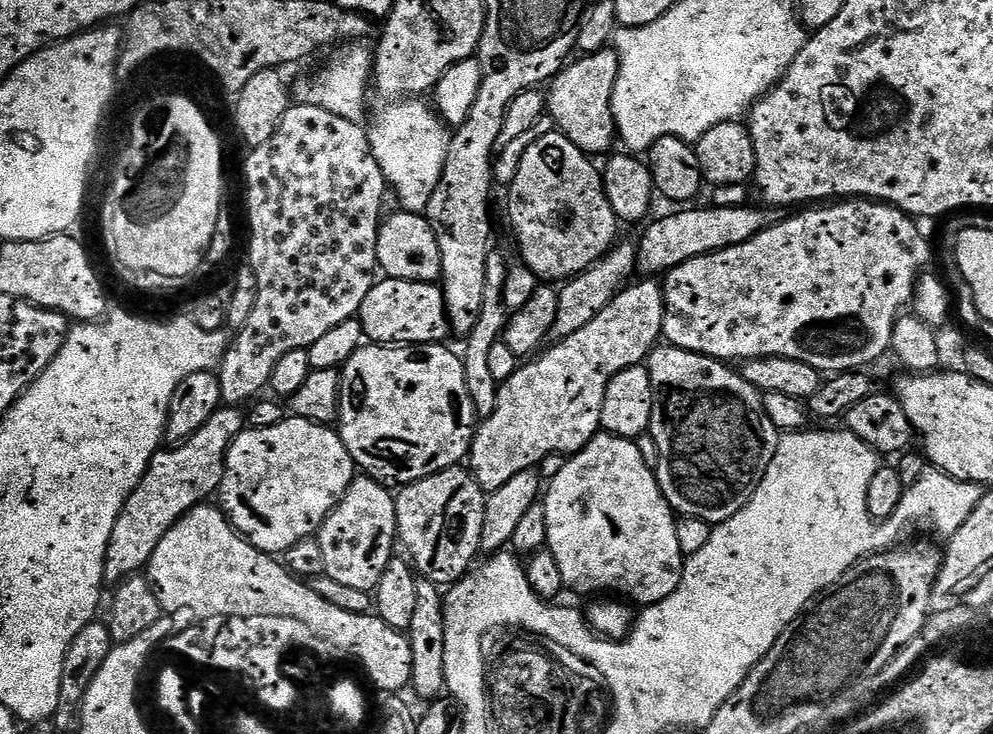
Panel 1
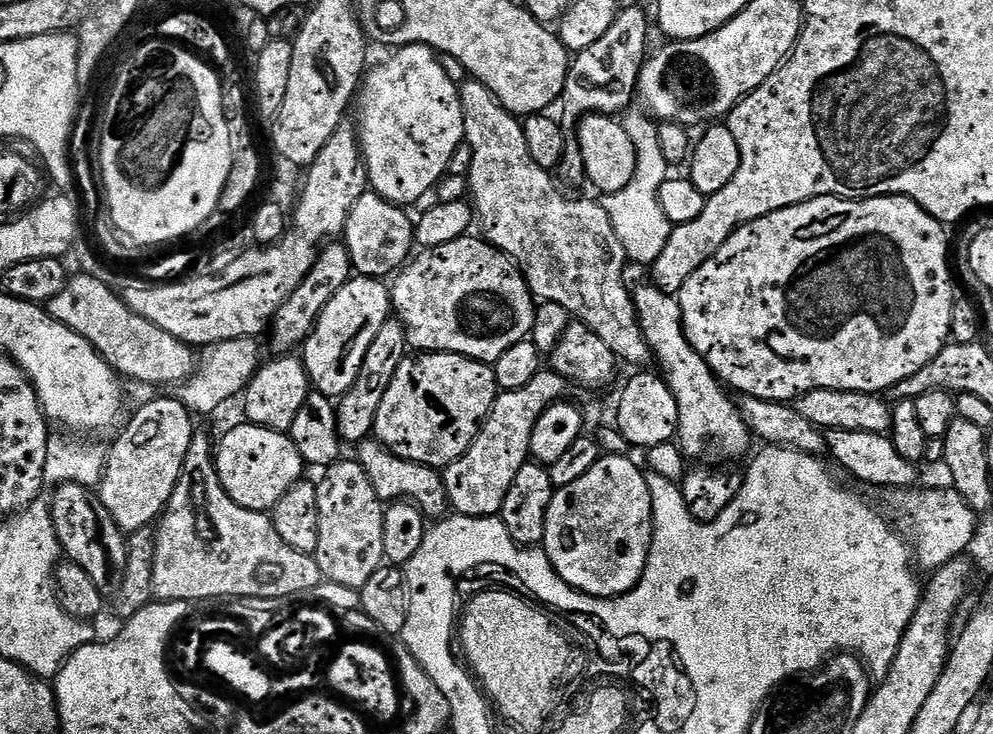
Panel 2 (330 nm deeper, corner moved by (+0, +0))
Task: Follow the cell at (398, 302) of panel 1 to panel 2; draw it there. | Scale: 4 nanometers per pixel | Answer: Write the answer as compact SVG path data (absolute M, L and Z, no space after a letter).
M475 235L460 236L454 242L446 242L446 246L434 246L433 248L417 251L409 259L408 263L400 269L395 279L391 281L392 312L395 319L402 321L404 324L404 329L408 335L409 349L415 350L417 353L456 352L460 356L468 356L471 360L480 360L483 364L495 365L496 360L502 358L502 354L506 354L506 350L510 350L510 346L514 346L518 342L531 337L538 304L532 295L532 291L528 289L524 276L520 273L520 269L516 267L515 263L509 260L504 253L498 251L493 244L489 244L487 240L479 235L476 235L477 237Z

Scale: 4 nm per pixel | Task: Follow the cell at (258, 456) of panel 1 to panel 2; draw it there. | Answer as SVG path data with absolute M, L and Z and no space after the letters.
M246 423L219 437L214 459L226 494L230 494L238 506L265 514L271 513L282 494L294 487L306 472L302 454L298 454L298 446L294 446L286 432L275 432L257 424Z

